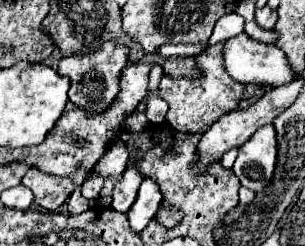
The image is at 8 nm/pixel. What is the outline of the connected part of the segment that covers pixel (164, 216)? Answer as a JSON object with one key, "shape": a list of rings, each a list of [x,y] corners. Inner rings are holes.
{"shape":[[[163,208],[163,210],[159,210],[157,218],[159,218],[159,222],[163,222],[163,226],[173,228],[181,220],[181,214],[177,208]]]}

